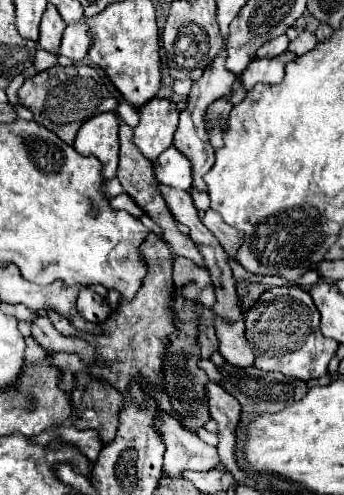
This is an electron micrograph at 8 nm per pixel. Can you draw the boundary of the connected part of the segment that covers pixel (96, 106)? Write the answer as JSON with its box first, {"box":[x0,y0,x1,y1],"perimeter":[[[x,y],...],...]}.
{"box":[18,64,118,144],"perimeter":[[[56,64],[50,70],[44,70],[44,72],[38,72],[36,76],[26,78],[22,88],[18,90],[18,98],[22,106],[32,110],[34,120],[38,124],[58,134],[58,138],[62,138],[66,144],[74,144],[76,132],[88,118],[98,116],[102,112],[112,112],[118,106],[118,100],[102,82],[100,72],[84,64],[82,66],[74,64],[68,68],[62,68]]]}

